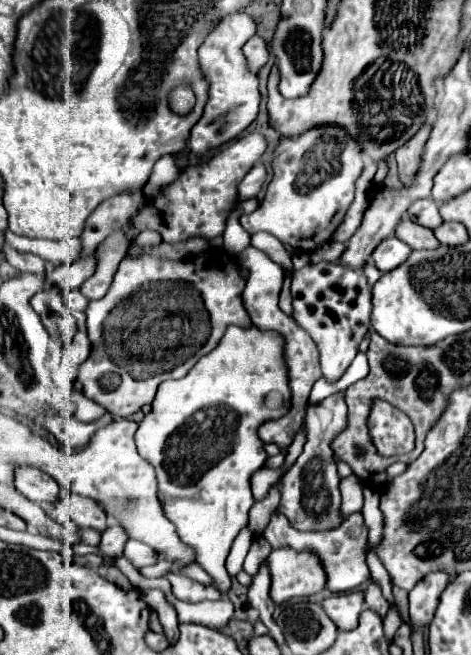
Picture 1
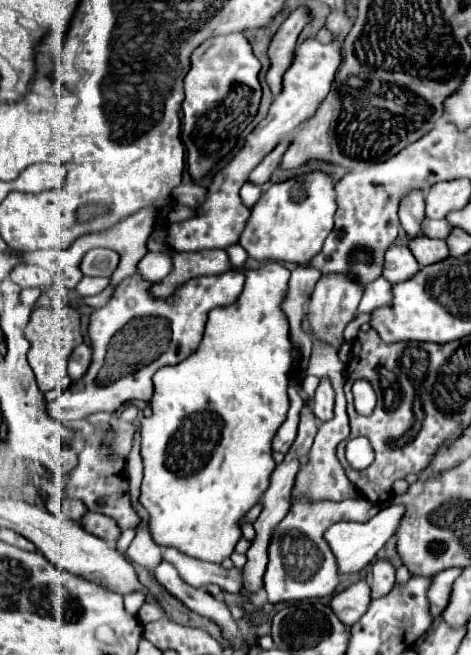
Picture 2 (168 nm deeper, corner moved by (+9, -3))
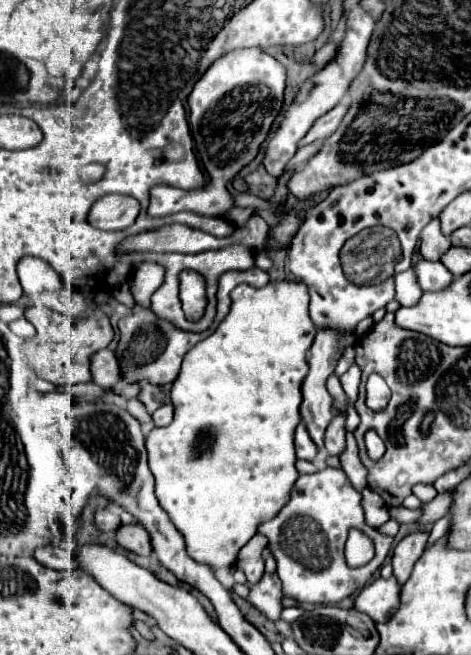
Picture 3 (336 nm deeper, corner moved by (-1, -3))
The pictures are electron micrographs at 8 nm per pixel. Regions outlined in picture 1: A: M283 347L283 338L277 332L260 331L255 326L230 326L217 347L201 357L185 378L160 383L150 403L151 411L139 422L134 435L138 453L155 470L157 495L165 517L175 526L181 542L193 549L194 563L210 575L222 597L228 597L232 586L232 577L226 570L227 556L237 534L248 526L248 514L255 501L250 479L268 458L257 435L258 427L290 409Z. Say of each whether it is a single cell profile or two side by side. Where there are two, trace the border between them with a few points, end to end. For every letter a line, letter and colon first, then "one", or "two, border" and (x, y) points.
A: one

